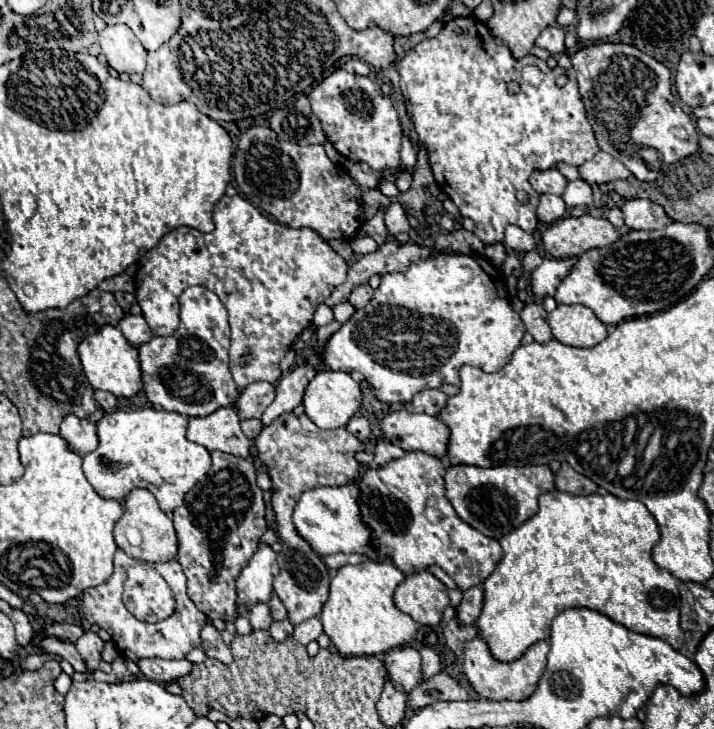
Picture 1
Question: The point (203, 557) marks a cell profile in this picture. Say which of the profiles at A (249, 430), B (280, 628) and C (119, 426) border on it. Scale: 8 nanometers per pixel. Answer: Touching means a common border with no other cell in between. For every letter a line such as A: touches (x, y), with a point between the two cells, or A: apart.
A: apart
B: apart
C: touches (193, 485)

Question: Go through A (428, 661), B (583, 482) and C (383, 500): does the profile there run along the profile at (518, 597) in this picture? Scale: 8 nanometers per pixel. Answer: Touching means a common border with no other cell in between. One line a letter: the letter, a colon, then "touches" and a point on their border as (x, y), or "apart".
A: apart
B: touches (574, 494)
C: touches (497, 563)

